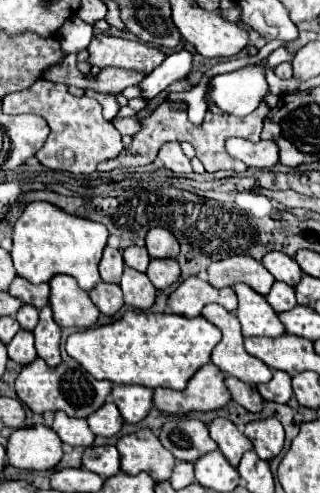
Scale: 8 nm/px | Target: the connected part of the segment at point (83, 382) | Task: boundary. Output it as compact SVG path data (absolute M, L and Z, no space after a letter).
M36 358L34 364L26 364L16 378L16 394L32 412L44 414L46 410L64 410L68 416L74 418L86 418L96 412L106 402L110 388L112 382L88 376L88 372L76 360L68 360L52 368L42 358Z

